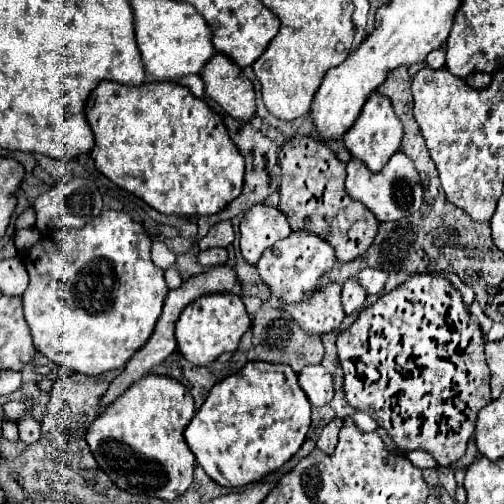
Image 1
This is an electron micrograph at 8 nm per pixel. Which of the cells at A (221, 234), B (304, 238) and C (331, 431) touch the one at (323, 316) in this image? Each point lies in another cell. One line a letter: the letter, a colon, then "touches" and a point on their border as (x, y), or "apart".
A: apart
B: touches (305, 299)
C: apart

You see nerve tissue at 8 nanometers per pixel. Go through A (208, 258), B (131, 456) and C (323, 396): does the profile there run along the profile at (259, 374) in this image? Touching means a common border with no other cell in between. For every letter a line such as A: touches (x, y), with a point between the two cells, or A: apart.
A: apart
B: touches (186, 440)
C: touches (303, 391)

